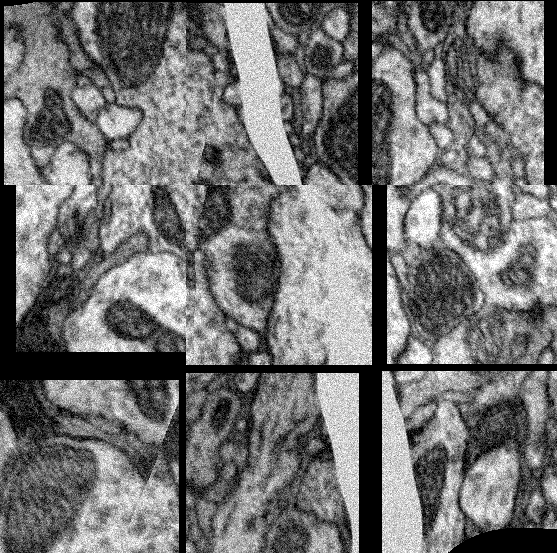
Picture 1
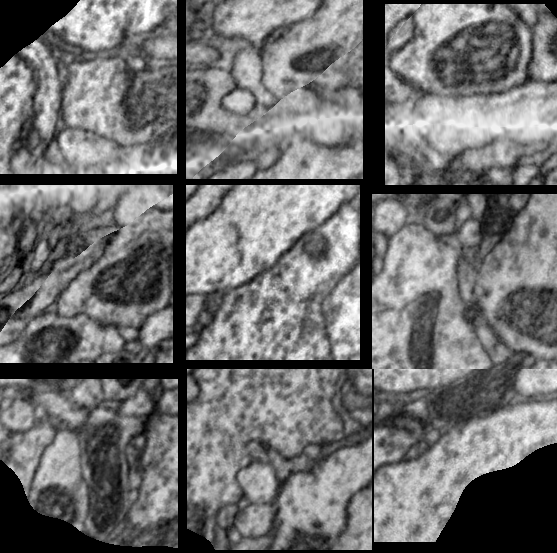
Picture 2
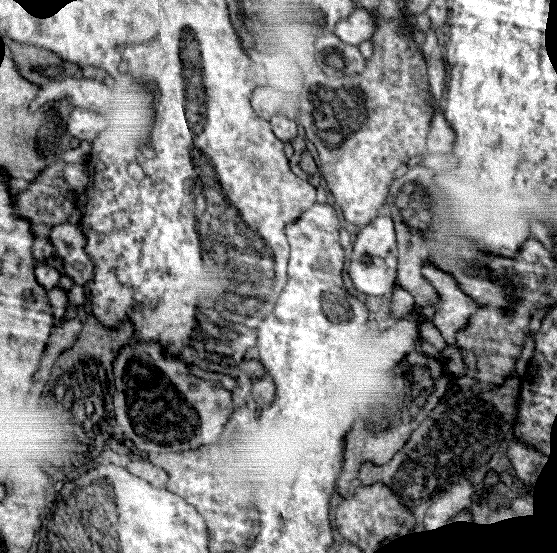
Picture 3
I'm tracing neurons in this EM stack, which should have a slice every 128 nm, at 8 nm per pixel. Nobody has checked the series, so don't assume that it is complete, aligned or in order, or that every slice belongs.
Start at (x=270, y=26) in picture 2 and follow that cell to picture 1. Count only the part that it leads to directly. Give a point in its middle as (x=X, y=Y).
(x=487, y=495)

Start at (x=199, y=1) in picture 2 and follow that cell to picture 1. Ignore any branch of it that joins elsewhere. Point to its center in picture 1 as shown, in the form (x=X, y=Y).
(x=553, y=434)

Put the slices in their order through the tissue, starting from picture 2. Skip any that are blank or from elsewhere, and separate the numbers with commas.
2, 1, 3

